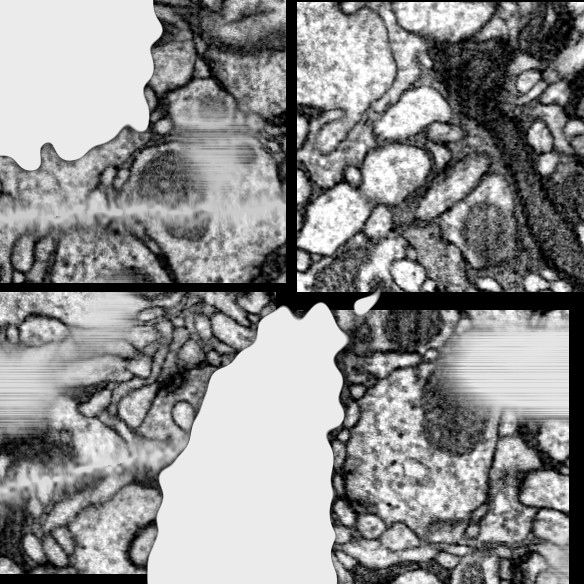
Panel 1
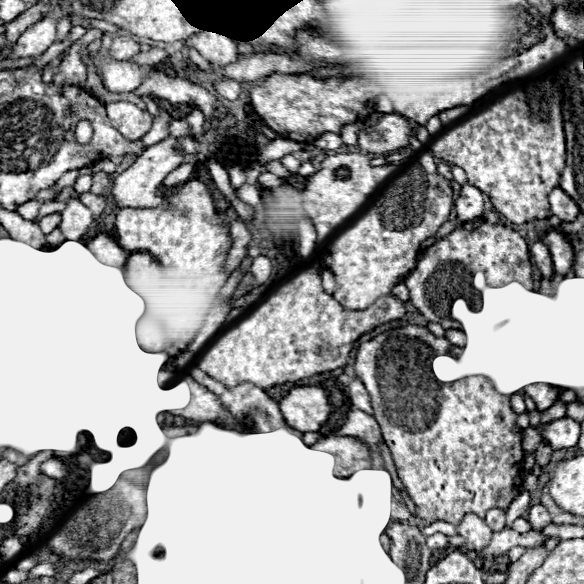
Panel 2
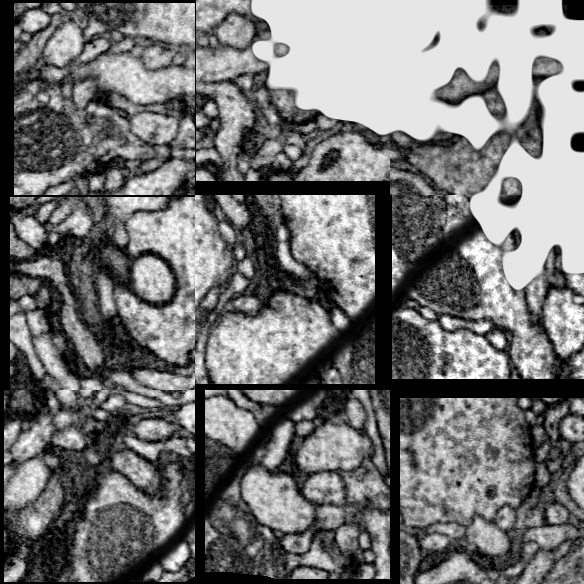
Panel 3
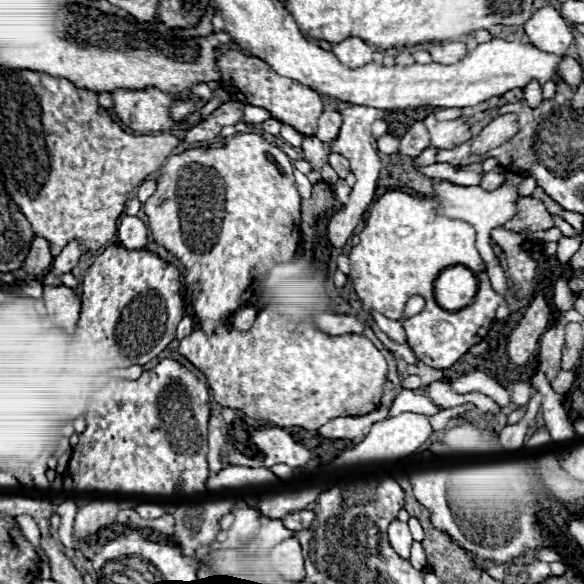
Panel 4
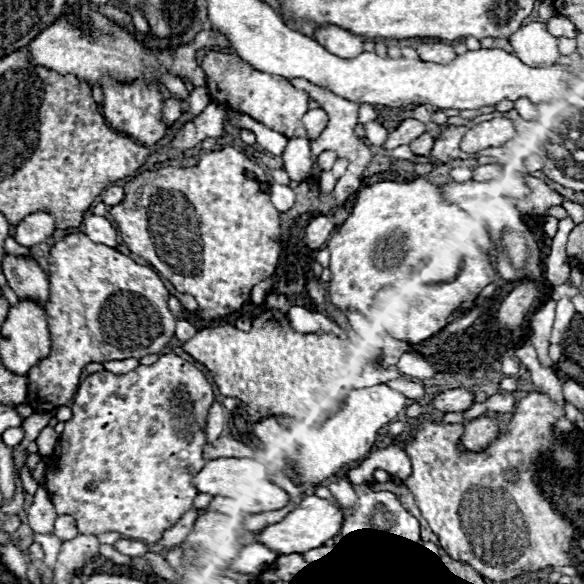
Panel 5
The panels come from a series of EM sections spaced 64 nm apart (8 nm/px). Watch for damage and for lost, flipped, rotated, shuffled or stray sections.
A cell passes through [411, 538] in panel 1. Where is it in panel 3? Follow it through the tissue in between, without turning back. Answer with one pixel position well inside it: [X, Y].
[483, 537]

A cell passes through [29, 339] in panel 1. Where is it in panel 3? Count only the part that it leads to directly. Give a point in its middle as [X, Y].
[237, 32]

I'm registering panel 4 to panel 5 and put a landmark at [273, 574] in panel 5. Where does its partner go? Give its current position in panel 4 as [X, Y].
[261, 543]

